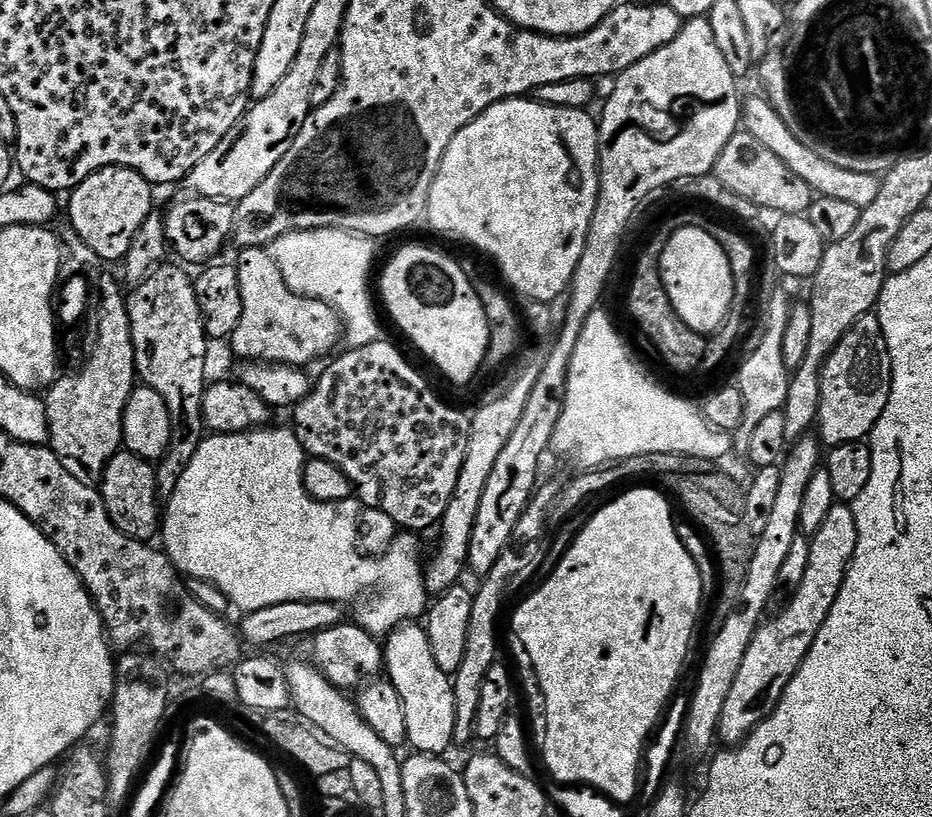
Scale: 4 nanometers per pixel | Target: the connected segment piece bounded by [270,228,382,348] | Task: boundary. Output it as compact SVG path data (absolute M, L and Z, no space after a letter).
M319 228L280 236L270 246L286 286L299 296L321 300L334 308L341 318L343 335L349 340L347 343L354 348L373 344L382 336L376 312L372 309L372 296L368 293L368 275L372 272L376 244L373 237L363 236L361 232Z

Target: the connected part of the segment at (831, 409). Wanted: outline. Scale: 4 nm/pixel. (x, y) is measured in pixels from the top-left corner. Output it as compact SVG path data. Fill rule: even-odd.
M874 314L858 318L858 322L854 322L854 326L846 330L846 334L838 342L836 349L828 355L828 361L824 363L824 369L820 375L820 409L816 415L815 425L819 439L829 449L842 446L844 443L867 441L885 409L891 385L892 363L886 346L886 338L882 334L882 326Z

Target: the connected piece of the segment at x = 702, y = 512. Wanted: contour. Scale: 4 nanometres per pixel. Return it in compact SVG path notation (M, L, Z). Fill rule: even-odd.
M723 470L712 474L673 476L670 483L677 498L684 503L685 510L712 535L712 544L720 551L716 560L720 563L720 580L725 584L724 596L728 602L735 601L746 582L750 558L756 549L756 537L750 534L744 521L745 489L738 481L731 480Z

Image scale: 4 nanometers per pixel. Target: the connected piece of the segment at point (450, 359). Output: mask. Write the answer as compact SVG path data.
M412 244L409 248L400 248L392 256L392 261L384 268L384 277L380 280L380 292L384 295L384 304L388 307L388 312L392 315L392 320L408 335L408 340L445 376L448 380L453 380L456 384L468 384L476 375L481 375L484 359L486 358L486 350L490 342L490 326L486 318L486 310L482 310L482 302L476 293L476 287L472 285L469 273L464 273L460 269L460 264L456 260L451 260L444 252L439 252L436 248L427 248L424 244Z

